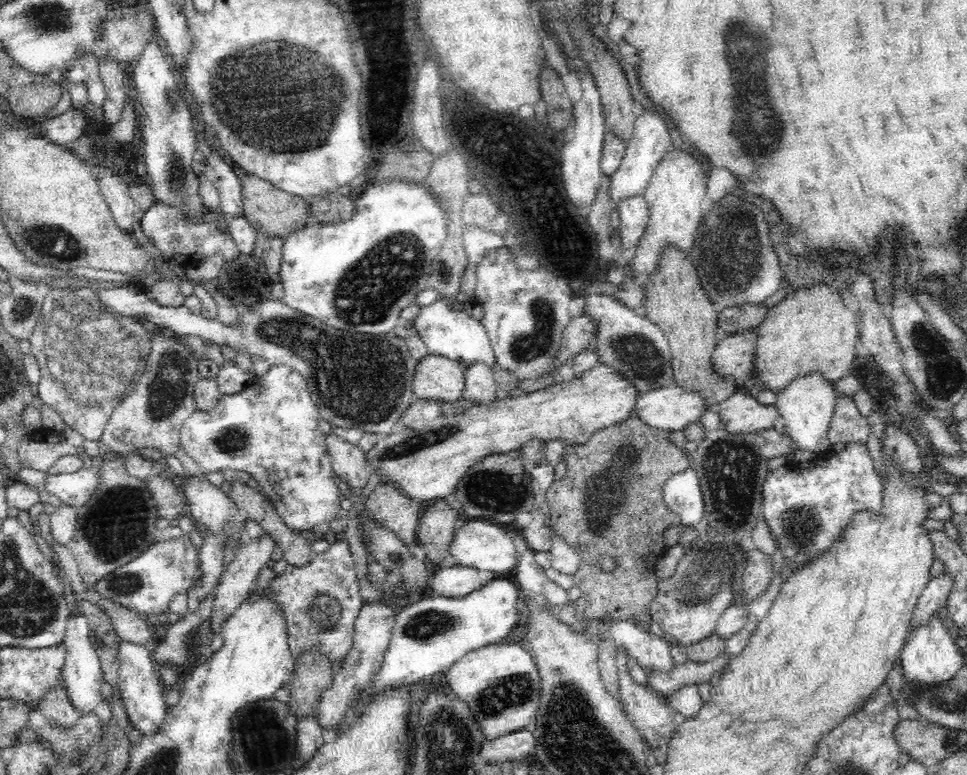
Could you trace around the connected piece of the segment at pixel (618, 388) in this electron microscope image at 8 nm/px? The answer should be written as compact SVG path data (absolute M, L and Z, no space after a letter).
M599 362L596 366L584 370L568 382L554 383L542 390L532 393L515 393L512 396L502 395L498 401L488 405L474 405L462 412L442 415L438 420L426 423L424 428L395 429L380 435L374 444L365 452L365 462L371 466L371 471L380 476L381 482L395 486L404 496L419 503L444 499L453 493L458 481L464 476L479 458L490 453L512 453L524 442L532 440L548 440L560 437L568 445L584 444L593 432L605 426L621 423L630 418L640 398L635 384L622 375L614 365Z

